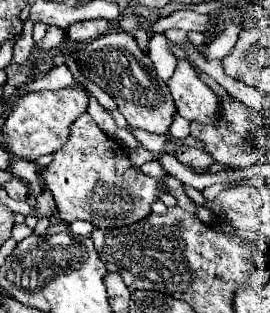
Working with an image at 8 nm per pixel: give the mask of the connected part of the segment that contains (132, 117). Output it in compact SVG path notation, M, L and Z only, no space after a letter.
M110 32L92 42L76 44L76 48L68 48L66 52L56 54L50 62L50 68L60 66L66 54L72 54L76 58L80 72L88 82L102 88L118 104L118 112L126 118L130 128L140 128L150 134L168 134L176 114L174 100L166 82L158 78L152 60L138 48L132 34Z

